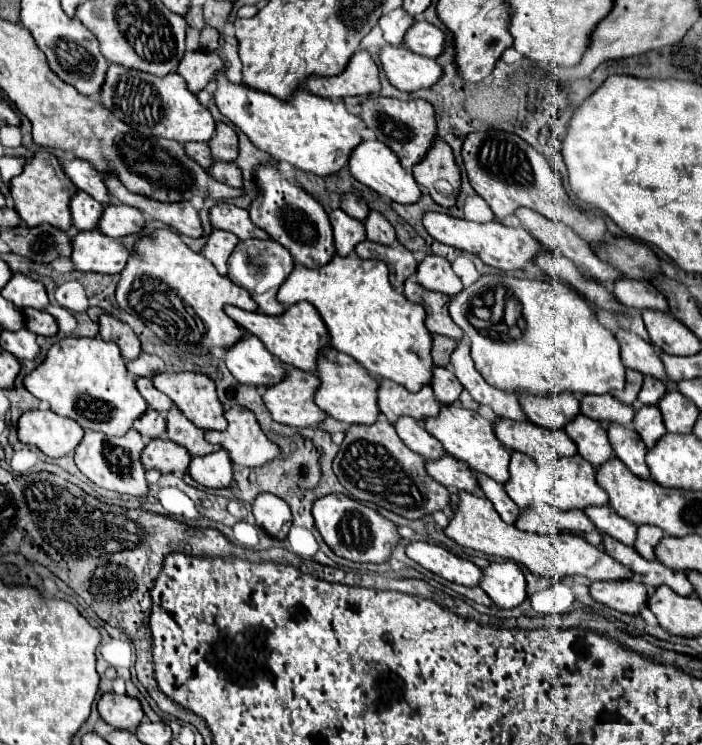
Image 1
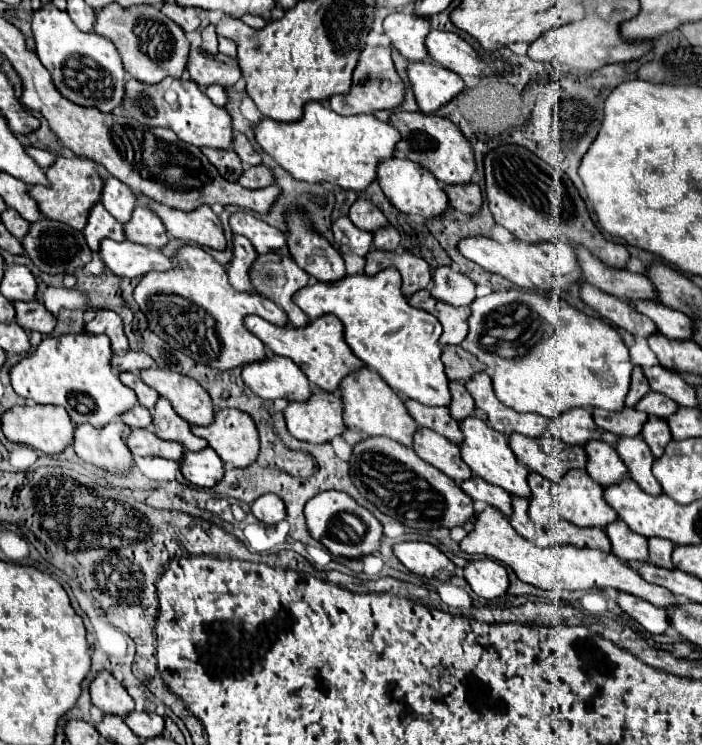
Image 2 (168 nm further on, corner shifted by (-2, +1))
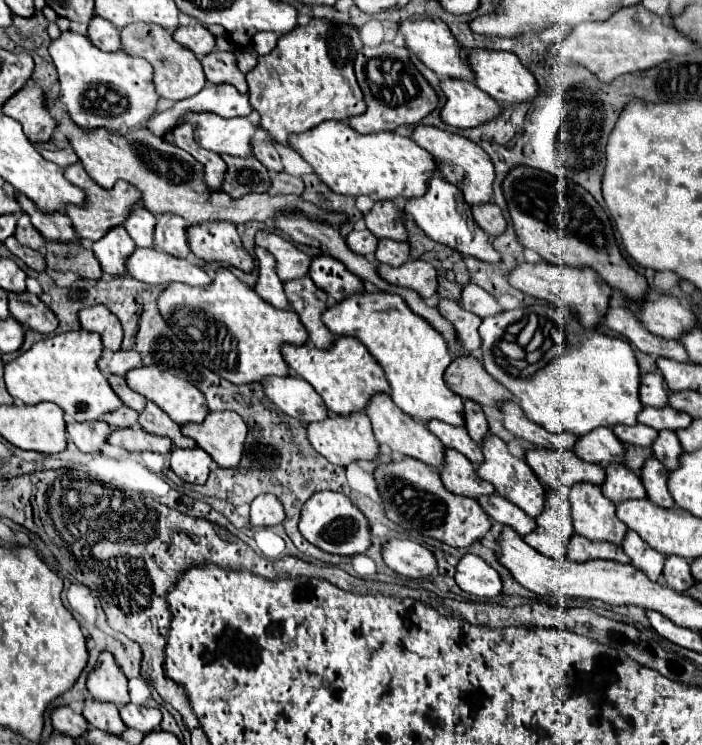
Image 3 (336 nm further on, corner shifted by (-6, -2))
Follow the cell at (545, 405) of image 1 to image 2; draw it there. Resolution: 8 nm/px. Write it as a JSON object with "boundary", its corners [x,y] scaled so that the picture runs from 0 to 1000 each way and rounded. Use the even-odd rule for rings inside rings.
{"boundary":[[[816,549],[788,562],[779,584],[791,584],[808,597],[828,597],[828,600],[845,589],[853,589],[848,565],[842,560],[842,552],[836,549]]]}

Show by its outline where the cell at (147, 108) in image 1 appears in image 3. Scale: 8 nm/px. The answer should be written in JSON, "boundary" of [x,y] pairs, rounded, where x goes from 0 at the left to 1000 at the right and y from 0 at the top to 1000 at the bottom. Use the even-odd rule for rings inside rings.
{"boundary":[[[266,150],[252,161],[252,169],[264,164],[272,164],[275,185],[292,201],[326,209],[358,207],[360,166],[352,158],[315,158],[303,150]]]}

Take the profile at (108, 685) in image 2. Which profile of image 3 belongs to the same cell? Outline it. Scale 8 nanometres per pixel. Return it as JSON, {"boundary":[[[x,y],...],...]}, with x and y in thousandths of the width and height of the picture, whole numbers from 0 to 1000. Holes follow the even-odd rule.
{"boundary":[[[147,875],[138,894],[127,902],[124,926],[130,937],[141,942],[158,942],[164,948],[178,948],[184,942],[181,910],[155,875]]]}

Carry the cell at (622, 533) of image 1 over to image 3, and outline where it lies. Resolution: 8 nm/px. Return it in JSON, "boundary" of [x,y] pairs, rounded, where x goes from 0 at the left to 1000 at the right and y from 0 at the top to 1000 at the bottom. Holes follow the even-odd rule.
{"boundary":[[[893,711],[885,736],[890,738],[890,744],[899,749],[899,760],[905,760],[907,765],[913,765],[916,770],[922,770],[925,779],[936,779],[942,765],[944,765],[944,754],[947,746],[939,744],[936,738],[930,738],[927,733],[922,733],[910,717],[905,717],[902,711]]]}

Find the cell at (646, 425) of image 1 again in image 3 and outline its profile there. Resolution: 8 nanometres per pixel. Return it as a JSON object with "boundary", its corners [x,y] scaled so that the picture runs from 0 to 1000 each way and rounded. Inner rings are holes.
{"boundary":[[[942,577],[927,601],[930,601],[930,609],[939,615],[939,620],[944,620],[950,631],[962,631],[964,615],[973,607],[973,601],[959,577]]]}

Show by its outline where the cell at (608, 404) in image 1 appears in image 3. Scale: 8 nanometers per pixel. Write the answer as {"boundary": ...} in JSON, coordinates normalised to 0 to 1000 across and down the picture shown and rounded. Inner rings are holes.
{"boundary":[[[916,569],[876,572],[873,580],[887,596],[905,596],[905,599],[927,599],[930,591],[936,588],[936,580],[925,572],[916,572]]]}

